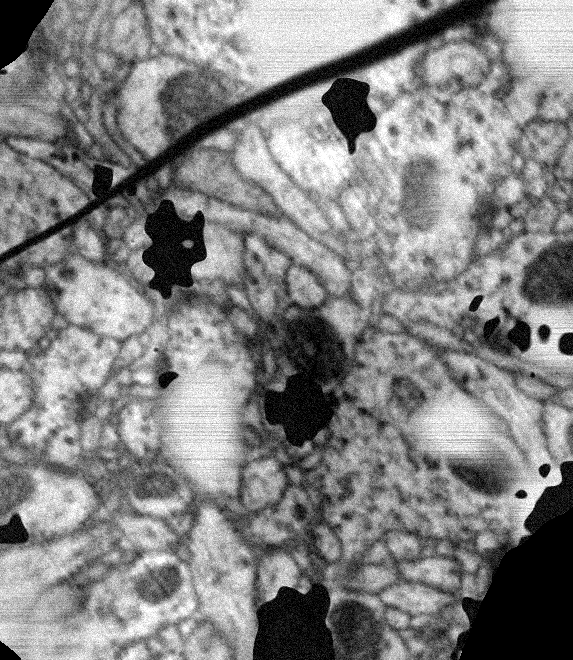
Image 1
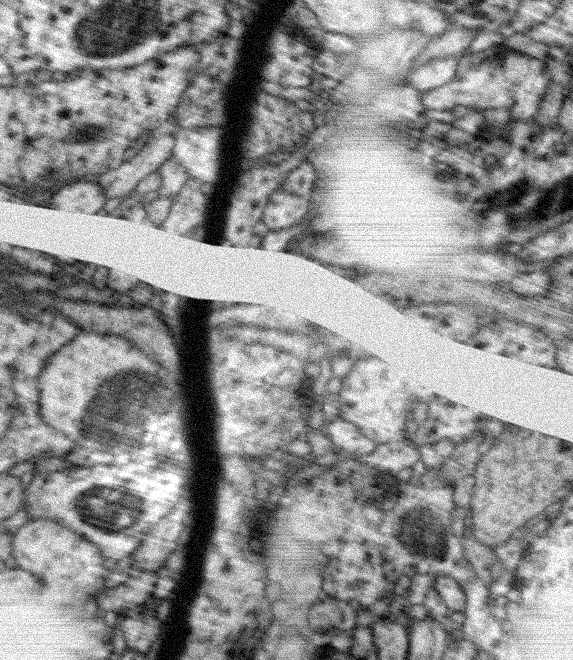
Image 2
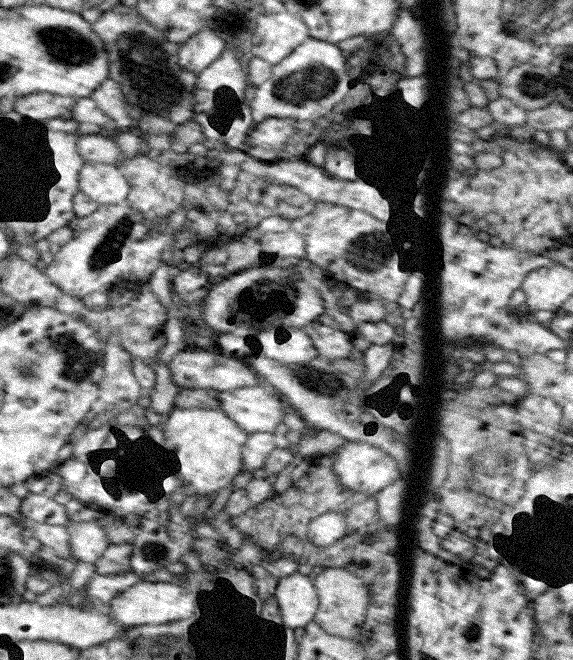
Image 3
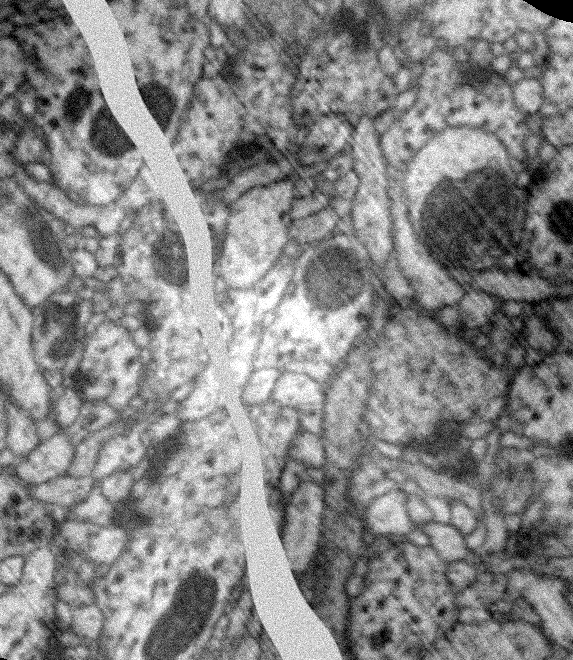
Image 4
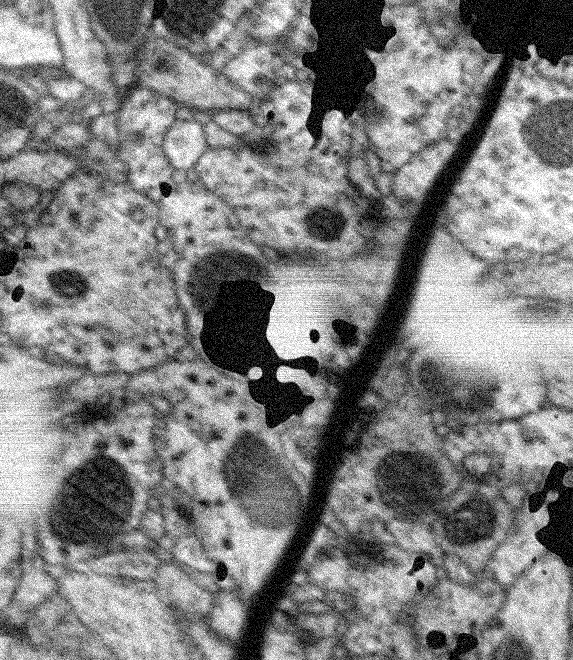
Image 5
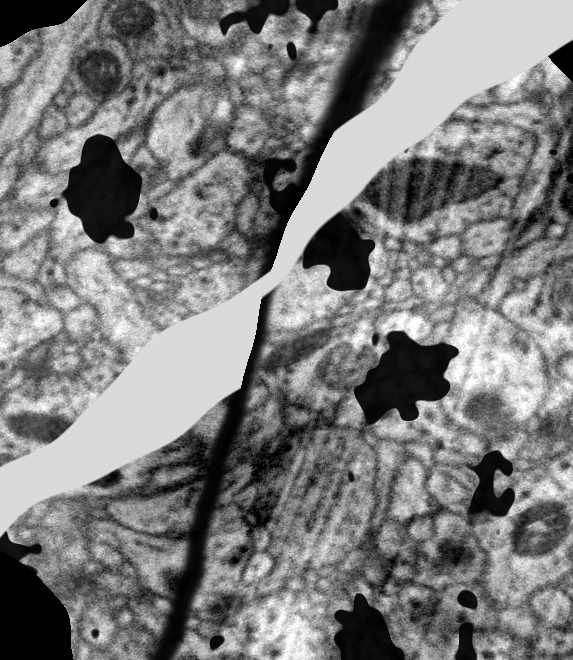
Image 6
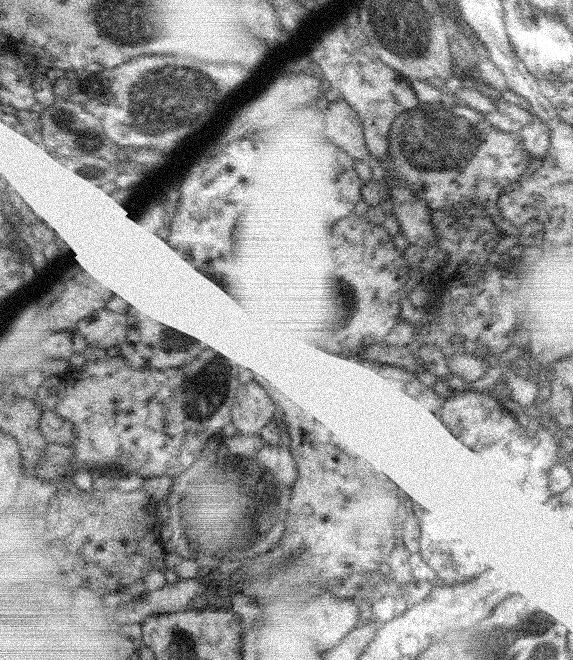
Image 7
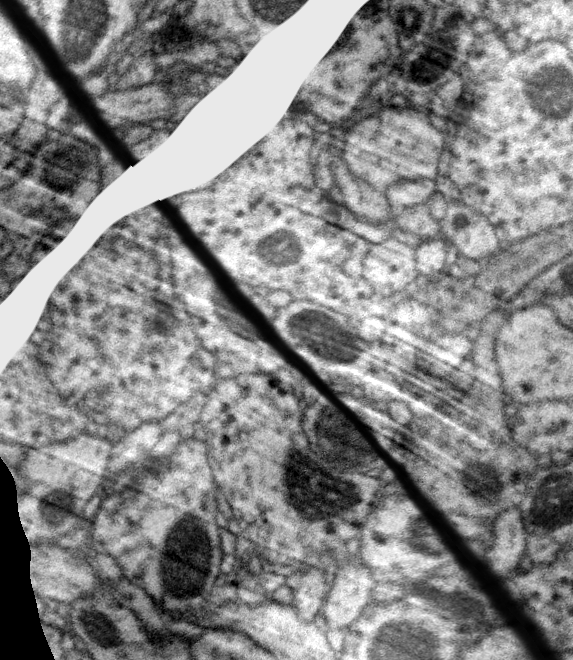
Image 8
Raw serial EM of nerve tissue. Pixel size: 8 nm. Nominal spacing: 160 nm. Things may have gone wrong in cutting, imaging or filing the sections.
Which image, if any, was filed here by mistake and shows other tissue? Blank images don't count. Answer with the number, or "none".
3

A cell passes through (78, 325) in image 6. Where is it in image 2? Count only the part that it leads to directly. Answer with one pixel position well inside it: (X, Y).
(398, 105)

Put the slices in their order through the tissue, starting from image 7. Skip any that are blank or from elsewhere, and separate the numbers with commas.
7, 8, 5, 1, 4, 2, 6

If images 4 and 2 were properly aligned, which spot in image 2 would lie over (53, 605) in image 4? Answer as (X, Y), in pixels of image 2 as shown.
(564, 60)

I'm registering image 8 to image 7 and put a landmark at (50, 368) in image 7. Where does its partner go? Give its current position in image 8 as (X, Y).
(451, 285)

